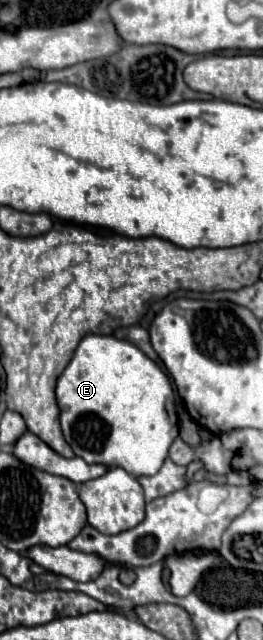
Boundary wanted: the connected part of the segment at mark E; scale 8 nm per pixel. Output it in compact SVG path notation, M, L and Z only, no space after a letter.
M88 334L82 338L82 342L78 344L70 364L66 366L66 370L60 374L58 382L56 382L56 402L58 402L58 408L60 408L60 428L62 428L62 436L64 440L68 442L68 446L74 450L76 456L84 458L88 464L102 464L102 466L108 466L108 468L114 468L114 466L120 466L124 468L128 474L132 474L134 478L140 478L140 476L154 476L160 468L162 468L162 462L166 460L168 456L168 448L170 444L174 442L174 438L178 438L178 420L176 420L176 410L174 410L174 392L172 392L172 386L170 386L170 380L168 376L162 372L162 368L152 362L142 350L138 350L134 344L126 342L126 340L118 340L114 336L100 336L100 334Z

